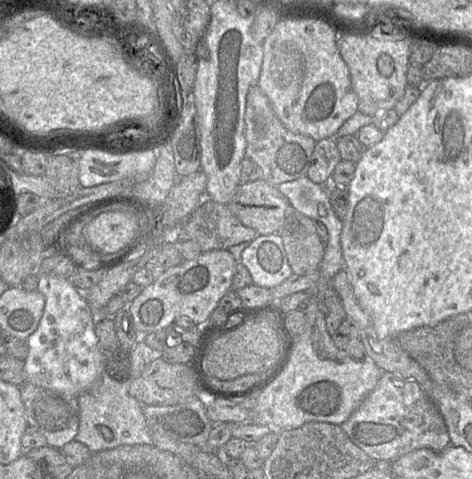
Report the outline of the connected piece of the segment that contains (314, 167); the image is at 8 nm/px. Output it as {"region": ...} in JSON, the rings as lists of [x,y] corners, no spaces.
{"region":[[[334,137],[316,142],[307,177],[316,184],[325,185],[331,181],[336,165],[342,160]]]}

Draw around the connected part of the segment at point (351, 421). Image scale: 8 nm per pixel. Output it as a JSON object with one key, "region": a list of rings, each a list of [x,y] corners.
{"region":[[[383,372],[376,387],[361,405],[340,425],[349,439],[377,463],[391,463],[411,451],[427,448],[441,451],[451,444],[443,416],[419,384],[396,373]]]}

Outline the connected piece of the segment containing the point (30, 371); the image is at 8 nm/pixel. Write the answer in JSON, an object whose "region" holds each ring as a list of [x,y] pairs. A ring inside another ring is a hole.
{"region":[[[40,274],[37,290],[45,297],[45,307],[38,327],[26,340],[28,344],[28,356],[24,360],[26,382],[56,393],[78,397],[90,391],[101,376],[106,374],[106,360],[98,348],[98,337],[95,333],[97,317],[83,292],[76,289],[70,279]]]}

